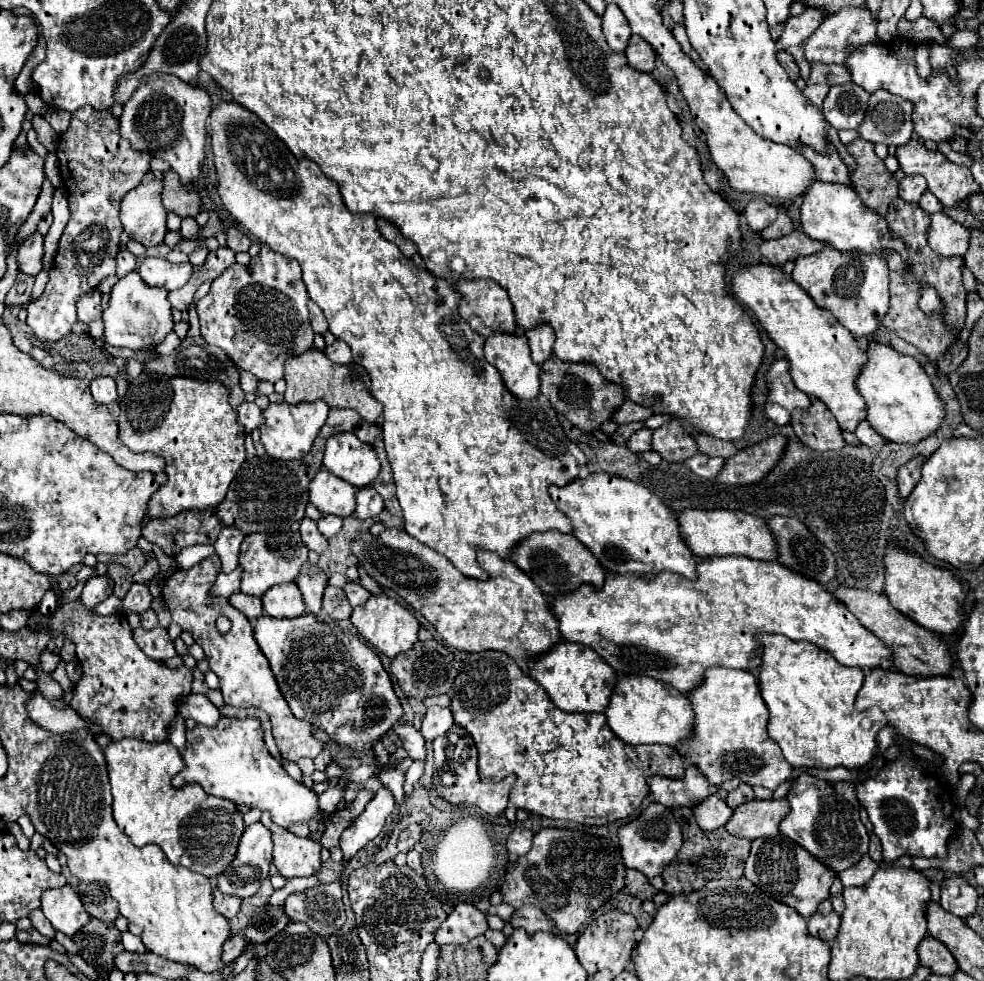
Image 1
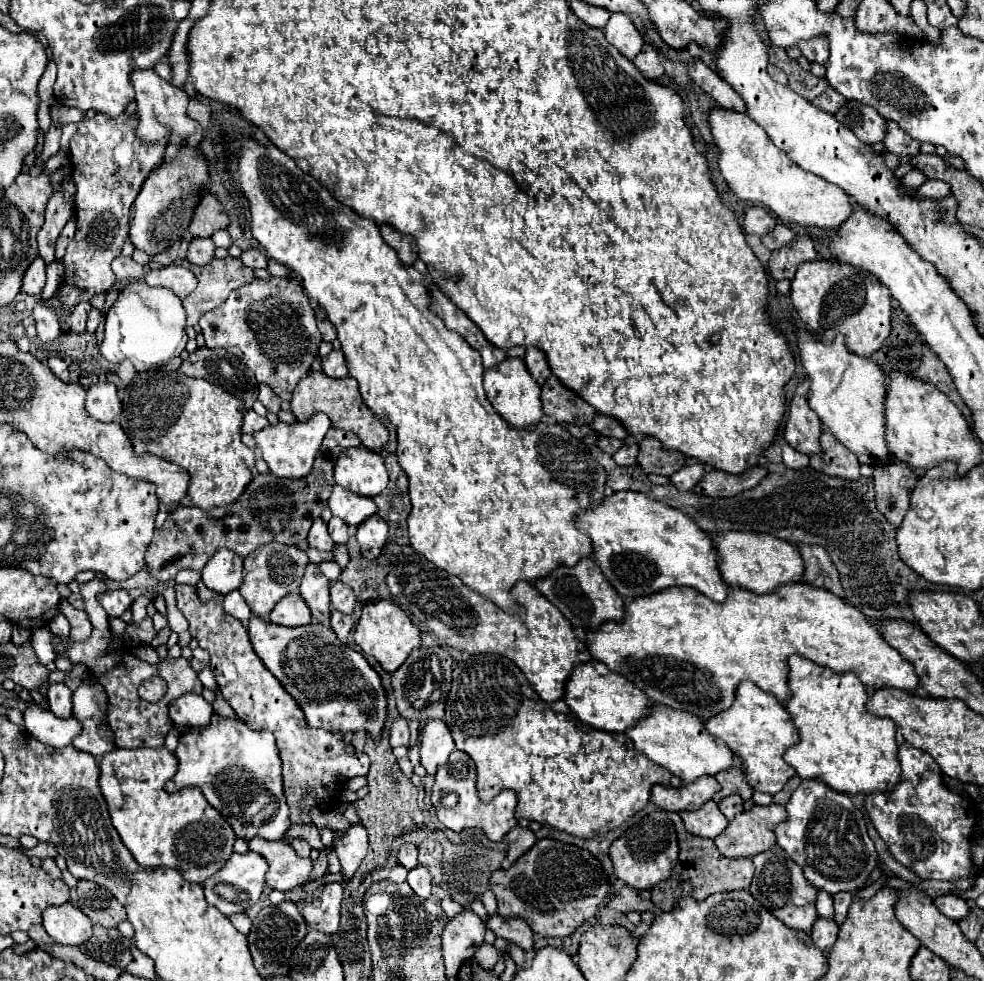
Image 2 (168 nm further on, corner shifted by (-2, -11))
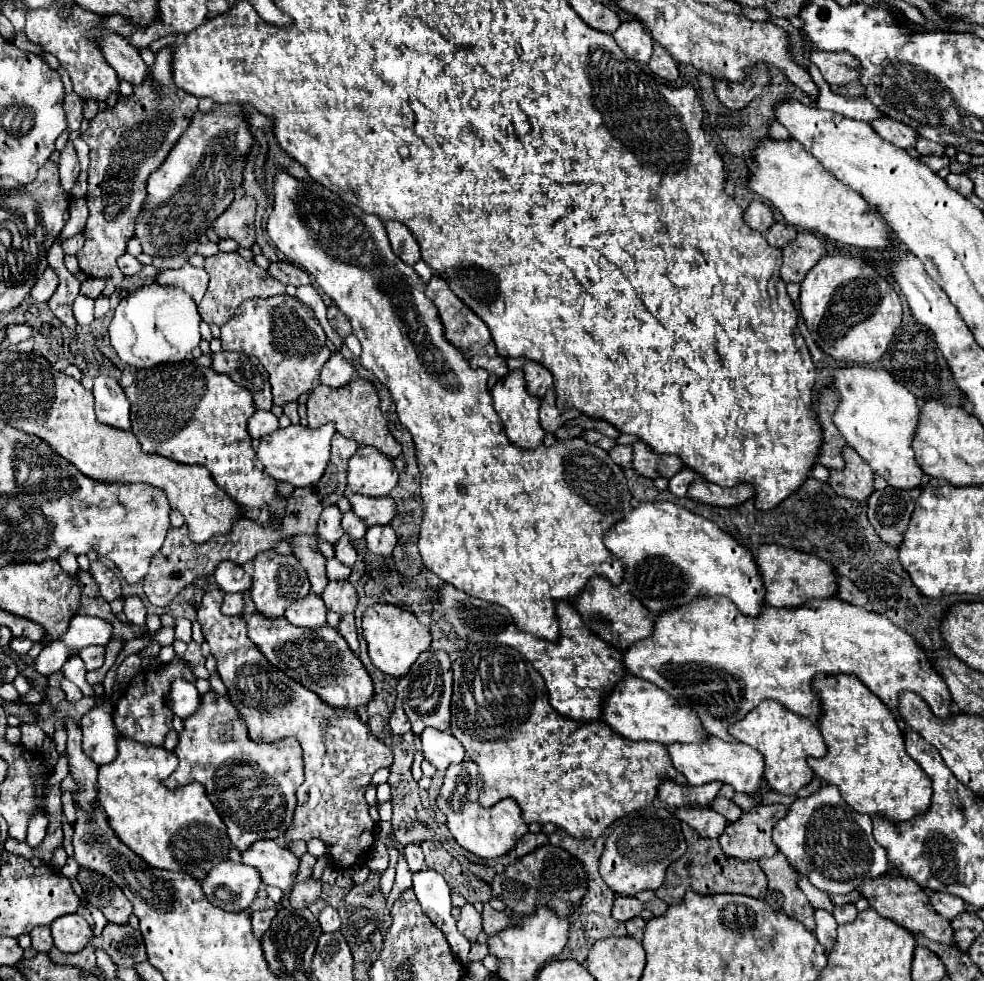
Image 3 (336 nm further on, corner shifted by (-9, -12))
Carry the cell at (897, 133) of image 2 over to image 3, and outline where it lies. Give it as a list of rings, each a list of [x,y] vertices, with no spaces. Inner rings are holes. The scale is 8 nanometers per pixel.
[[[918,137],[918,141],[916,141],[916,151],[920,155],[938,155],[938,157],[944,157],[944,145],[942,143],[932,143],[932,141],[922,139],[922,137]]]

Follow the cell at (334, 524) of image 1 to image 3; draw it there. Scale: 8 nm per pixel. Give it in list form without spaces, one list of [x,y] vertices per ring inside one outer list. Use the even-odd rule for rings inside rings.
[[[348,511],[348,513],[344,513],[344,517],[342,517],[342,529],[344,529],[344,533],[346,533],[350,539],[362,539],[368,527],[366,527],[352,511]]]

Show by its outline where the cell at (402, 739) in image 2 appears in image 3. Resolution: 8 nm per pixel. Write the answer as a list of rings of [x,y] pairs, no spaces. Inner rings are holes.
[[[398,703],[394,707],[394,713],[390,715],[390,727],[392,727],[394,735],[404,735],[410,731],[410,721],[408,721],[402,705],[398,705]]]

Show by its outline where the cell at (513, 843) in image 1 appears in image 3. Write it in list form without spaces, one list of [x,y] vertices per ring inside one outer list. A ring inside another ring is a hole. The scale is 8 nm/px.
[[[542,831],[540,833],[526,833],[524,837],[518,839],[518,843],[514,847],[514,853],[516,853],[516,857],[524,857],[524,855],[532,853],[534,849],[538,849],[546,843],[548,843],[548,837]]]

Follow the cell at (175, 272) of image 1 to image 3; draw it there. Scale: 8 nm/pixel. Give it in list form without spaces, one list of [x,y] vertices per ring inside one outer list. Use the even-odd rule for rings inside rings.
[[[182,265],[180,269],[166,269],[158,275],[160,285],[172,285],[178,289],[184,289],[196,303],[202,301],[206,287],[208,287],[208,273],[204,269]]]

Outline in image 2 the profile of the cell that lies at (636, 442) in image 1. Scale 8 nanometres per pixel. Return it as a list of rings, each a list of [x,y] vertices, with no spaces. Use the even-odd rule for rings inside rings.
[[[637,444],[621,446],[621,448],[613,454],[613,460],[615,460],[619,466],[633,466],[635,460],[637,460],[637,452],[639,452],[639,446],[637,446]]]

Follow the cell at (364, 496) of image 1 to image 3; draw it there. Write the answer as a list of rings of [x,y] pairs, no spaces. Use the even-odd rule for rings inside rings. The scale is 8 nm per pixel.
[[[376,525],[376,527],[368,527],[366,531],[366,547],[382,557],[390,557],[392,549],[396,545],[396,533],[390,525]]]

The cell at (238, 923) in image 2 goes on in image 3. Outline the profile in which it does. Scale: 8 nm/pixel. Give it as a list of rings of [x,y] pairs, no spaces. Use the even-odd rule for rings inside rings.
[[[264,909],[264,911],[258,911],[258,913],[250,913],[250,923],[252,923],[252,931],[254,935],[260,939],[264,935],[264,931],[270,927],[270,921],[274,917],[274,913],[278,911],[276,909]]]

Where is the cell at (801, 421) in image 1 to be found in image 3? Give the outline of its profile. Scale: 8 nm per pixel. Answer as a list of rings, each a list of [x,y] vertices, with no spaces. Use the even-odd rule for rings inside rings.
[[[844,447],[842,449],[842,457],[846,461],[842,471],[830,471],[830,487],[848,499],[858,499],[864,501],[870,497],[870,493],[874,491],[872,481],[874,481],[874,473],[872,469],[862,461],[862,457],[852,449],[852,447]]]

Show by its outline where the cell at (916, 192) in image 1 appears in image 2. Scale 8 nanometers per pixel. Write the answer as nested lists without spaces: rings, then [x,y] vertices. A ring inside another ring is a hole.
[[[927,180],[923,186],[917,190],[917,198],[945,198],[951,194],[951,188],[947,182],[941,180]]]

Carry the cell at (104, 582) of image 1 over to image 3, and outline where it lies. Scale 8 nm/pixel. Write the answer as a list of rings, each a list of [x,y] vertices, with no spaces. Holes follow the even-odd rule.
[[[132,595],[132,597],[126,597],[126,599],[124,599],[124,615],[128,617],[130,623],[144,625],[146,607],[144,607],[144,603],[140,601],[138,595]]]

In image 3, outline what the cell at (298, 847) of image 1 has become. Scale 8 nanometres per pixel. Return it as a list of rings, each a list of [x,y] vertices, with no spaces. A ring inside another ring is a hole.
[[[270,839],[256,841],[248,851],[242,853],[242,863],[256,867],[262,881],[266,885],[280,887],[288,901],[300,865],[300,859],[288,847],[280,847]]]

